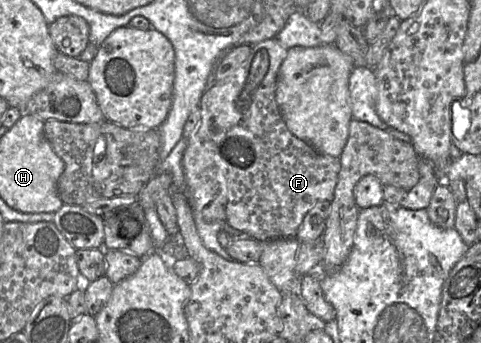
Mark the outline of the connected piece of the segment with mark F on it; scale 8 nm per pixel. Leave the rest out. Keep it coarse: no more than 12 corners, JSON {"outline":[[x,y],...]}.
{"outline":[[261,41],[205,91],[182,158],[193,215],[257,241],[332,201],[339,157],[276,102]]}

